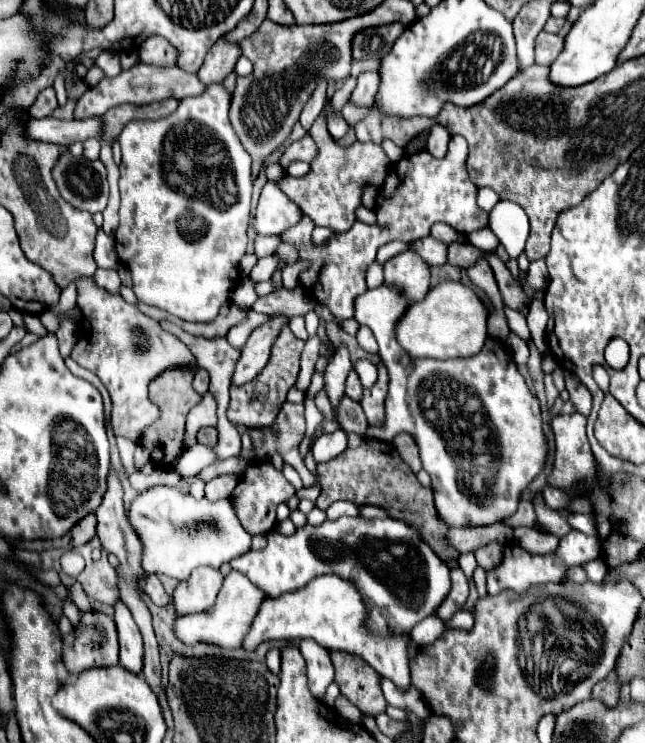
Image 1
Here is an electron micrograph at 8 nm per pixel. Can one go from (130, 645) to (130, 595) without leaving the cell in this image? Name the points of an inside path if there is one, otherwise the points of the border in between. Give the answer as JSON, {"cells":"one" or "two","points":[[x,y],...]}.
{"cells":"two","points":[[119,599],[128,607],[142,635],[144,643],[142,674]]}

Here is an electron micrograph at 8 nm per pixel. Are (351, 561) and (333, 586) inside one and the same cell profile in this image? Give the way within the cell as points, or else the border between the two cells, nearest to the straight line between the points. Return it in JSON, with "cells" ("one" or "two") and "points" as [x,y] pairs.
{"cells":"two","points":[[294,591],[304,587],[311,579],[317,578],[322,574],[338,575],[341,576],[341,579],[354,583],[354,586],[363,598],[366,609]]}

